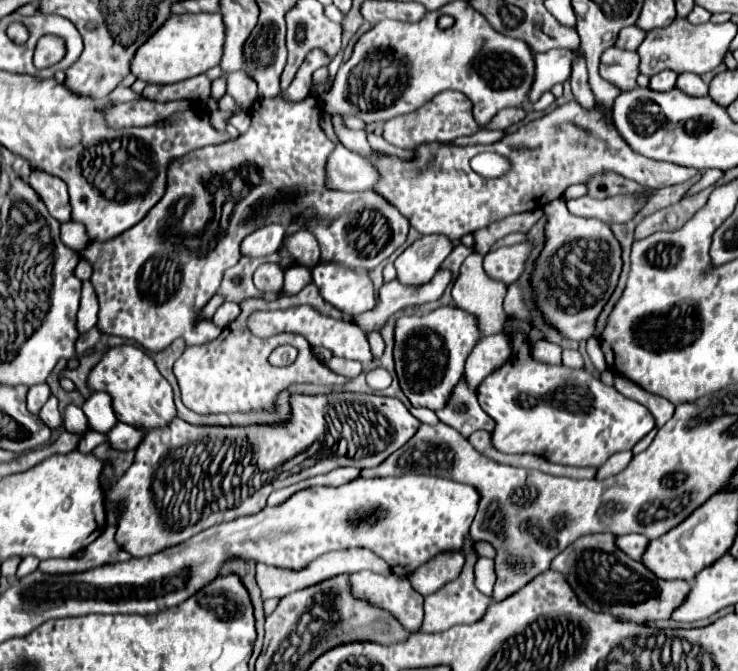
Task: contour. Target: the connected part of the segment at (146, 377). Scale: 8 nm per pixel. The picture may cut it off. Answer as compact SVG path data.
M134 346L112 348L110 354L106 354L92 368L88 376L88 388L92 392L108 392L114 400L118 400L118 420L144 432L152 428L164 428L178 416L170 384L162 378L162 374L158 374L154 360L144 350L138 350Z

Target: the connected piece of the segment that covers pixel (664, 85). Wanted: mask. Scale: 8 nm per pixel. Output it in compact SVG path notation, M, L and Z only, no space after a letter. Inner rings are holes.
M664 70L664 72L660 72L660 74L656 74L656 76L650 78L648 88L652 88L654 92L668 92L668 90L674 88L674 84L676 84L676 76L678 76L676 72Z

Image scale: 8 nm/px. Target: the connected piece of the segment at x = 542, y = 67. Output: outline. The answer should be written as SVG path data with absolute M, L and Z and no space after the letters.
M548 50L534 56L536 62L536 78L530 90L530 104L534 104L544 92L548 92L554 84L566 82L572 72L572 52L568 50Z

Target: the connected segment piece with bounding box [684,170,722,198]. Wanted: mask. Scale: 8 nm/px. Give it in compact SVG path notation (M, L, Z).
M720 170L704 172L704 176L702 176L702 178L700 178L700 180L698 180L698 182L696 182L696 184L694 184L694 186L692 186L692 188L690 188L686 194L684 194L684 198L686 198L686 196L694 196L694 194L698 194L700 190L704 190L704 188L712 186L712 184L714 184L714 182L716 182L720 176L722 176L722 172L720 172Z

